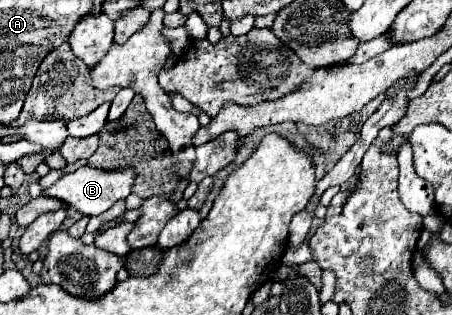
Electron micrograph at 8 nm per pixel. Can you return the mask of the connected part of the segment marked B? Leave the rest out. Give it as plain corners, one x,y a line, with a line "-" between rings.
85,166
85,168
79,168
73,174
67,174
61,180
57,180
51,188
43,190
43,194
67,202
73,210
77,210
77,212
81,212
85,216
95,216
95,214
101,214
101,212
109,210
117,200
127,198
131,194
133,180
135,180
135,172
133,170
105,172
105,170
97,170
97,168

